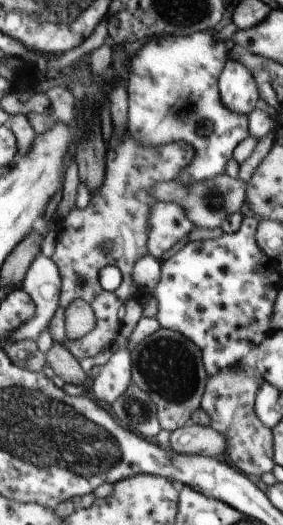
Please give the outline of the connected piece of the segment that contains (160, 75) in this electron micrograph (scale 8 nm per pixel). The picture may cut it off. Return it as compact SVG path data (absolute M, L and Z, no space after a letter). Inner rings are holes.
M195 32L190 36L165 35L147 41L130 59L128 75L128 116L127 127L132 138L142 146L160 146L173 142L187 142L193 146L195 155L192 162L183 169L177 180L188 184L221 175L225 164L232 158L233 149L249 136L248 117L235 113L222 104L218 88L218 77L228 61L225 44L218 41L215 33ZM210 119L215 129L208 137L197 135L197 123Z

